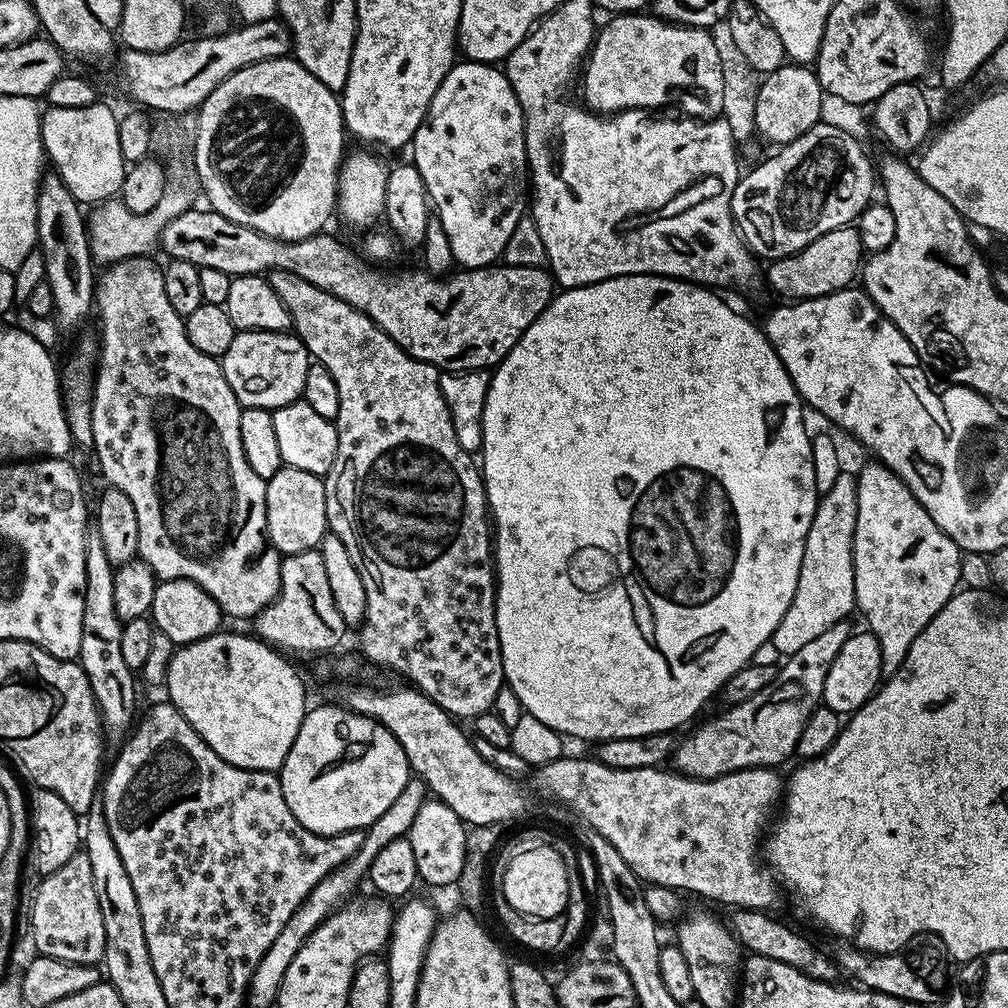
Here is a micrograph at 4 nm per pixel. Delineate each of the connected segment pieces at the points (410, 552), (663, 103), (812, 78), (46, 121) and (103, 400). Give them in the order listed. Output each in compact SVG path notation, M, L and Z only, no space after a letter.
M273 270L266 276L269 286L282 298L286 310L294 325L295 335L306 346L309 357L315 363L326 366L330 370L330 378L334 378L334 386L338 386L338 414L335 418L338 434L338 450L334 458L334 466L330 466L328 475L323 477L326 490L326 518L331 535L342 538L346 542L346 551L354 566L362 574L362 586L366 586L366 614L364 623L359 625L360 648L364 651L363 659L377 664L380 668L389 668L400 676L405 676L407 683L415 687L430 702L442 706L448 715L457 721L475 721L478 714L493 711L495 696L506 684L504 663L500 653L500 639L496 625L496 581L494 564L490 557L494 552L494 540L490 535L490 513L486 507L484 482L481 469L473 457L462 446L458 446L458 434L454 434L454 422L450 418L450 410L442 398L440 389L440 369L432 364L422 362L400 349L391 338L364 312L354 306L342 302L342 298L334 298L334 294L326 294L326 290L318 290L318 286L310 286L306 278L298 278L298 274L290 274L286 270Z
M616 14L616 15L613 15L611 17L611 19L609 19L612 21L610 21L609 24L606 25L605 28L601 30L601 32L599 29L599 31L597 31L595 33L594 43L593 43L593 45L592 45L592 47L591 47L591 49L590 49L590 51L586 57L586 63L583 65L583 68L582 68L582 76L583 76L583 72L584 72L584 100L585 100L585 101L583 100L583 103L585 105L587 105L587 107L589 109L591 109L591 111L593 111L597 114L615 114L618 112L628 112L632 108L638 108L641 110L660 110L660 109L656 109L656 108L664 108L667 106L667 104L677 104L677 106L680 107L682 111L684 111L681 113L683 113L683 115L685 117L688 117L688 118L699 118L701 120L710 120L710 119L719 117L721 115L721 104L723 102L722 70L719 68L719 60L718 60L718 55L717 55L717 49L714 47L714 40L711 37L709 29L706 29L706 28L690 28L690 27L687 27L683 24L674 24L674 23L671 23L671 22L666 21L666 20L661 20L660 17L655 15L655 14L647 14L648 16L644 16L644 15L645 14Z
M785 62L780 68L765 75L760 82L757 94L755 131L764 135L772 146L783 146L794 142L806 130L821 123L819 110L825 90L818 82L815 71L811 67L795 62Z
M103 102L77 108L49 107L40 121L44 155L81 205L97 206L117 195L126 163L118 144L119 119Z
M135 256L129 260L119 260L117 264L109 264L99 273L96 281L96 295L94 297L94 312L98 317L100 315L100 348L98 344L98 363L94 368L94 383L92 386L92 442L91 447L96 448L96 460L100 463L100 472L108 479L107 483L113 488L122 490L122 494L126 494L130 498L130 502L134 502L134 510L138 514L138 556L139 559L145 560L150 566L150 570L160 580L189 580L198 586L202 586L202 590L206 590L206 594L210 594L210 598L214 598L214 602L218 602L221 613L225 617L237 616L238 619L244 620L255 618L260 615L262 609L267 604L272 603L272 599L280 593L280 561L282 559L279 552L272 547L268 539L268 527L266 526L266 482L262 478L258 478L258 474L254 474L254 470L250 470L250 462L246 462L246 454L242 450L242 434L238 434L238 422L240 421L240 410L242 405L236 400L234 390L230 390L230 386L226 382L224 372L220 368L220 360L215 356L207 356L202 354L202 350L197 350L190 342L190 338L186 338L186 330L184 329L184 317L178 315L174 310L174 306L170 306L170 302L166 299L166 286L164 285L164 273L158 267L156 268L155 259L145 258L143 256Z

